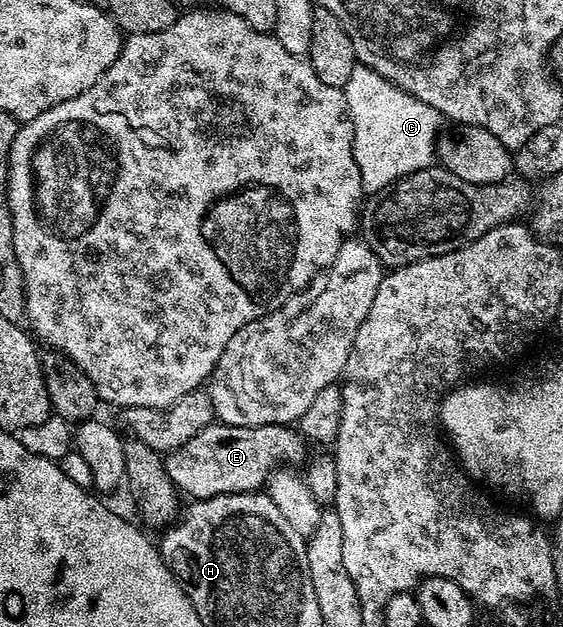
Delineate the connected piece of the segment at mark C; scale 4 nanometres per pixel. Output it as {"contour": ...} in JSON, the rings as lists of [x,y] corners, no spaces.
{"contour":[[[355,70],[344,89],[346,108],[354,130],[354,156],[360,169],[363,192],[377,193],[397,179],[431,166],[443,130],[444,116],[424,101],[412,97],[380,73]]]}

